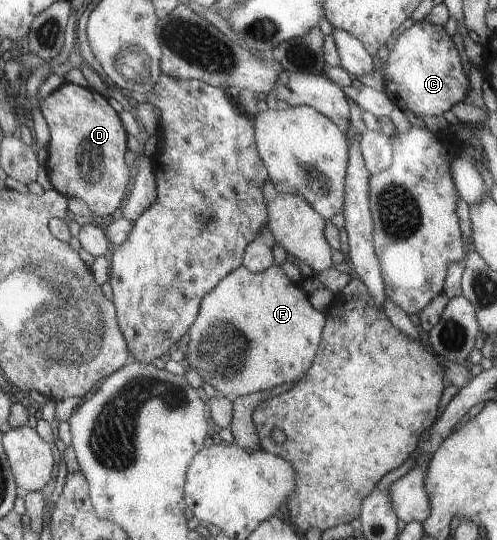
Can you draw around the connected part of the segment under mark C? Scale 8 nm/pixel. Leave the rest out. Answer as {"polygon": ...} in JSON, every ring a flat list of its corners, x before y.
{"polygon":[[427,21,414,22,399,34,392,50,388,53,388,58,383,64,384,93,399,110,412,112,418,117,445,115,445,110,449,111,453,104,465,98,467,76,461,68,459,52,443,27,443,25,431,24]]}

